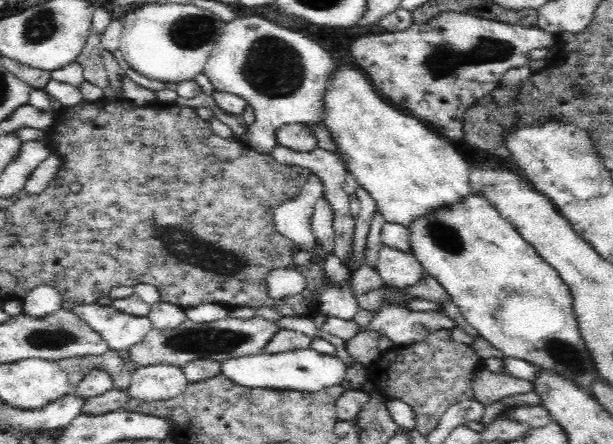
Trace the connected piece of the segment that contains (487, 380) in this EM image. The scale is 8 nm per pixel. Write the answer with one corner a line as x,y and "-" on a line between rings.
484,367
475,373
474,398
485,407
504,397
533,390
535,390
533,381
517,378
506,372
494,372

